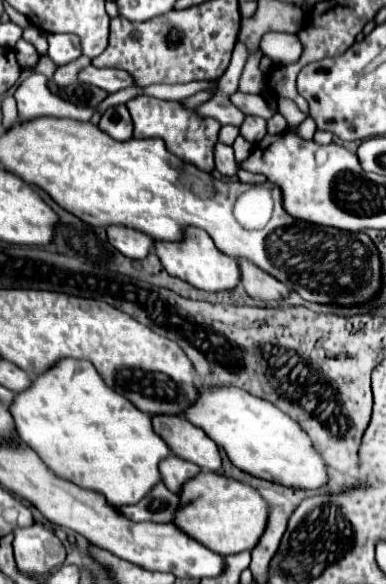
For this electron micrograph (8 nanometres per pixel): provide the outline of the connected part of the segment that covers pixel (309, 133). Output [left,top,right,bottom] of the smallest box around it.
[297,117,317,139]

